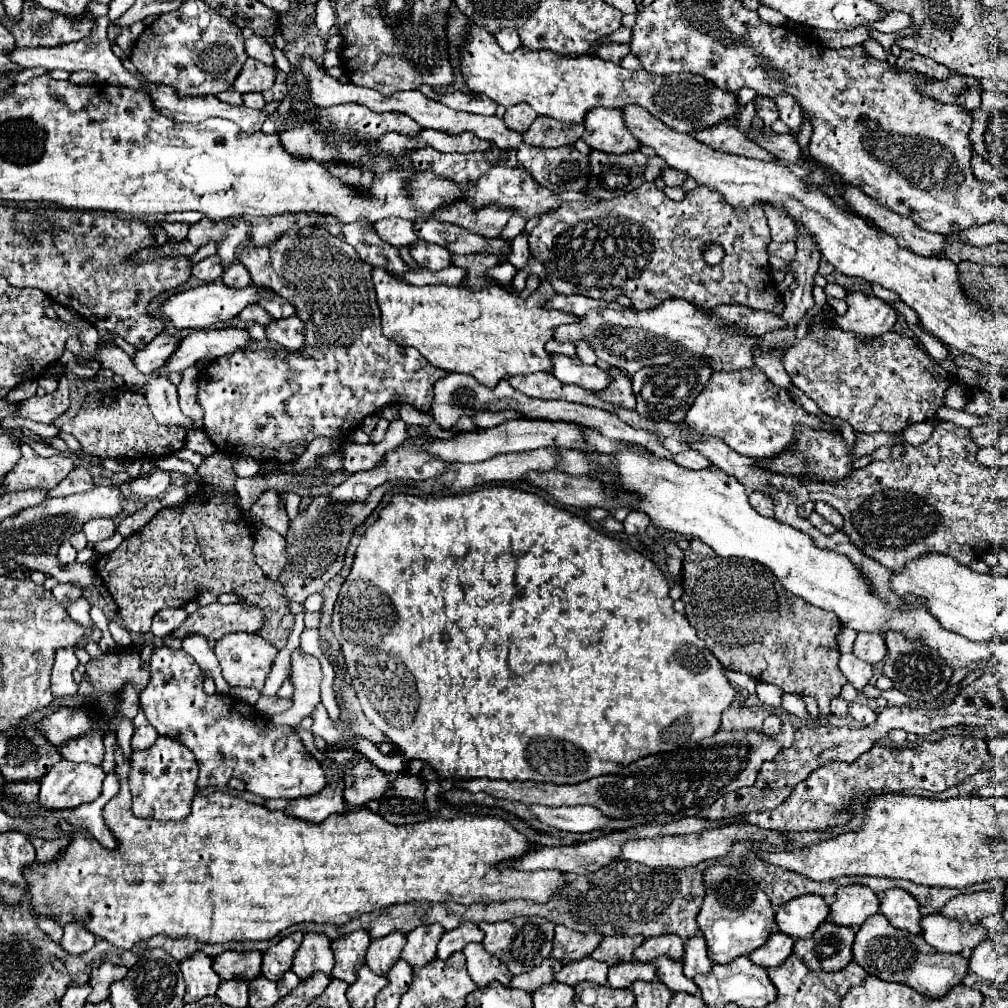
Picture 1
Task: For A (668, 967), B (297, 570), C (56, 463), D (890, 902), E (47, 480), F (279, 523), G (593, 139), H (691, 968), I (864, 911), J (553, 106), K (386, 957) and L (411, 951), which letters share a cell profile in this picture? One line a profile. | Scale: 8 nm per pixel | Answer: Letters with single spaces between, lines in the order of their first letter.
A
B
C E
D
F
G
H
I
J
K
L

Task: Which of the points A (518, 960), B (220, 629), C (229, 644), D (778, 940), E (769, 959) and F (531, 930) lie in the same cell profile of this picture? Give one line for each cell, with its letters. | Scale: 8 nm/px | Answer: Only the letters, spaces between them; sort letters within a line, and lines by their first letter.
A F
B
C
D E

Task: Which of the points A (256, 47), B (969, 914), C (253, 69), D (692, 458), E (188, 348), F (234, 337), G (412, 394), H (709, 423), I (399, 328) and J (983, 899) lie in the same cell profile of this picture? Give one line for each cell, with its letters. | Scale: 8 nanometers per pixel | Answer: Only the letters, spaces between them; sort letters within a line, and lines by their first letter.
A
B J
C
D
E F
G
H
I

